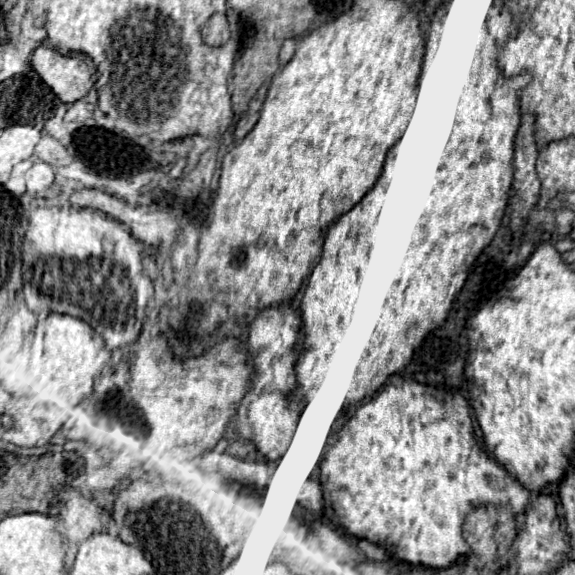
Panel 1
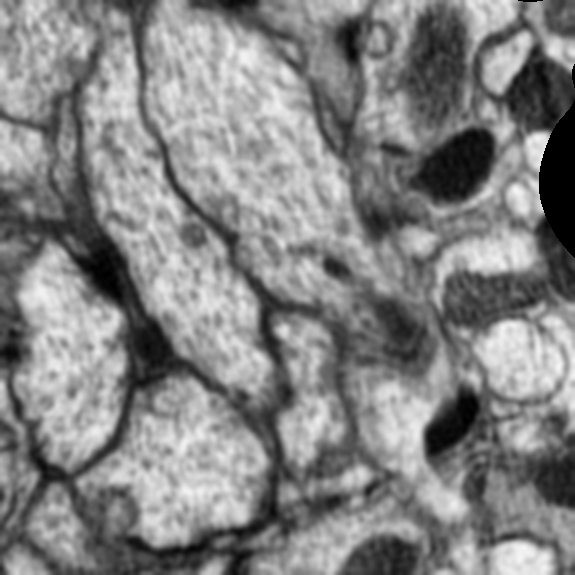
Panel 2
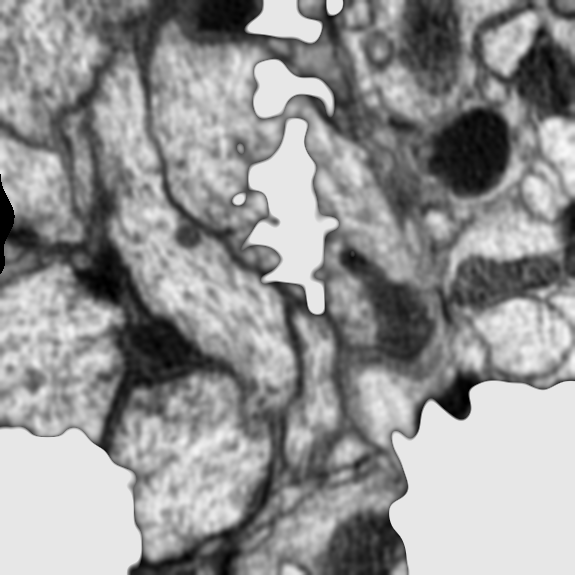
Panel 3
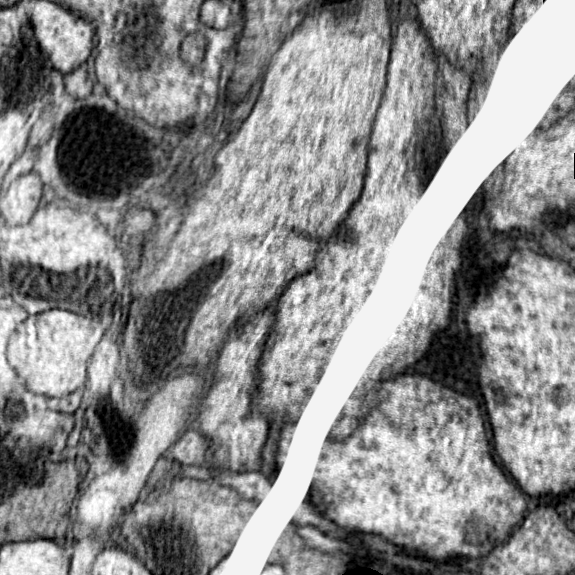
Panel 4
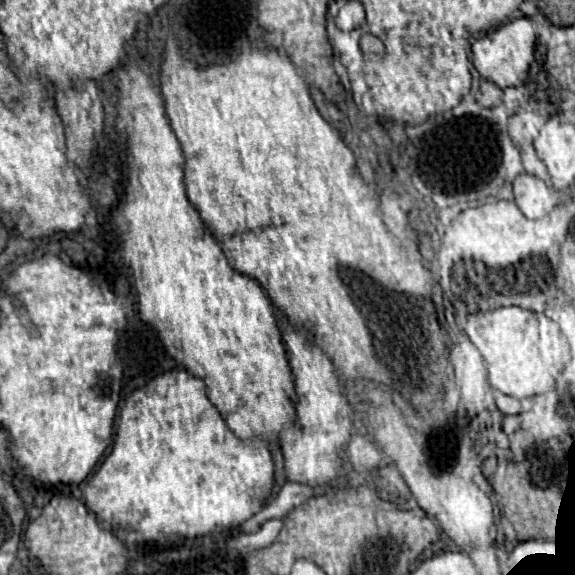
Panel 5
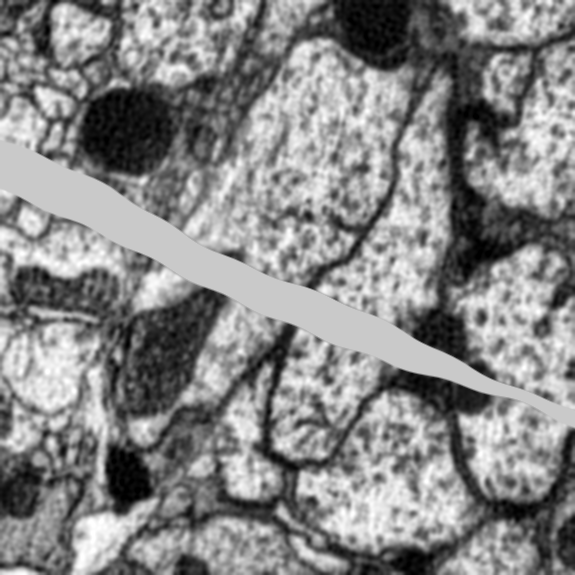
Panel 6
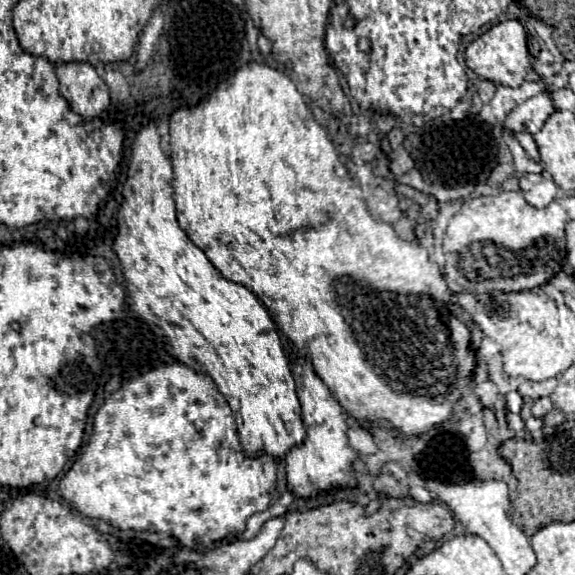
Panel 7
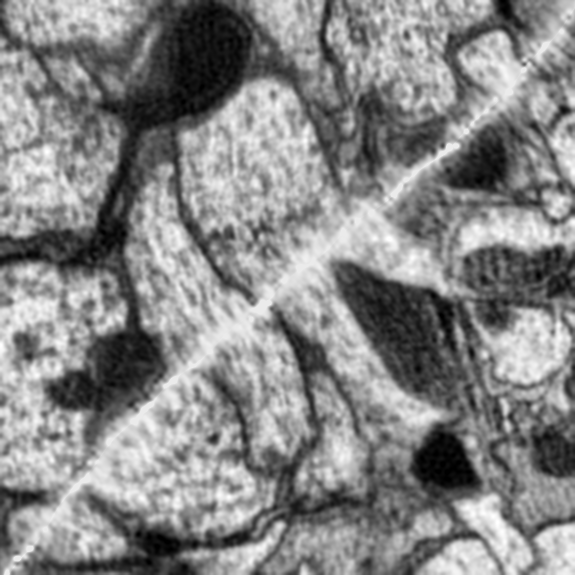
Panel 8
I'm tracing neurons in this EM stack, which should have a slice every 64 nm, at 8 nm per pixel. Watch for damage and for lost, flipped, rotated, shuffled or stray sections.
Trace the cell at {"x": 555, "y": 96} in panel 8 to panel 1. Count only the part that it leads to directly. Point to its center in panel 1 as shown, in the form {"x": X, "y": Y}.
{"x": 49, "y": 151}

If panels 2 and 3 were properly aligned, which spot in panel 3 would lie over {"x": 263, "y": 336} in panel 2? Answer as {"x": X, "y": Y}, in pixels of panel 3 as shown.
{"x": 287, "y": 330}

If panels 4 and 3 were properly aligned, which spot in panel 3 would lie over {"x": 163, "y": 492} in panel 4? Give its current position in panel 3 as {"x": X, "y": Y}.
{"x": 374, "y": 491}

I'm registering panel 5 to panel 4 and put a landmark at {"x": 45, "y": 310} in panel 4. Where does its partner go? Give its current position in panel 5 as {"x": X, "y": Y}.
{"x": 525, "y": 308}

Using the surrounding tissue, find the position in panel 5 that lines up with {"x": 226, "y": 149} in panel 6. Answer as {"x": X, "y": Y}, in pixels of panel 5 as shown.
{"x": 358, "y": 171}

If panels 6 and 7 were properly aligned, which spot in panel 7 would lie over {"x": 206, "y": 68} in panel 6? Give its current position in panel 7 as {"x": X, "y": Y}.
{"x": 381, "y": 107}

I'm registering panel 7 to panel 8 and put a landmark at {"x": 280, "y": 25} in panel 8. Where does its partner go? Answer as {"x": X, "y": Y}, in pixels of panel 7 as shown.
{"x": 277, "y": 23}

